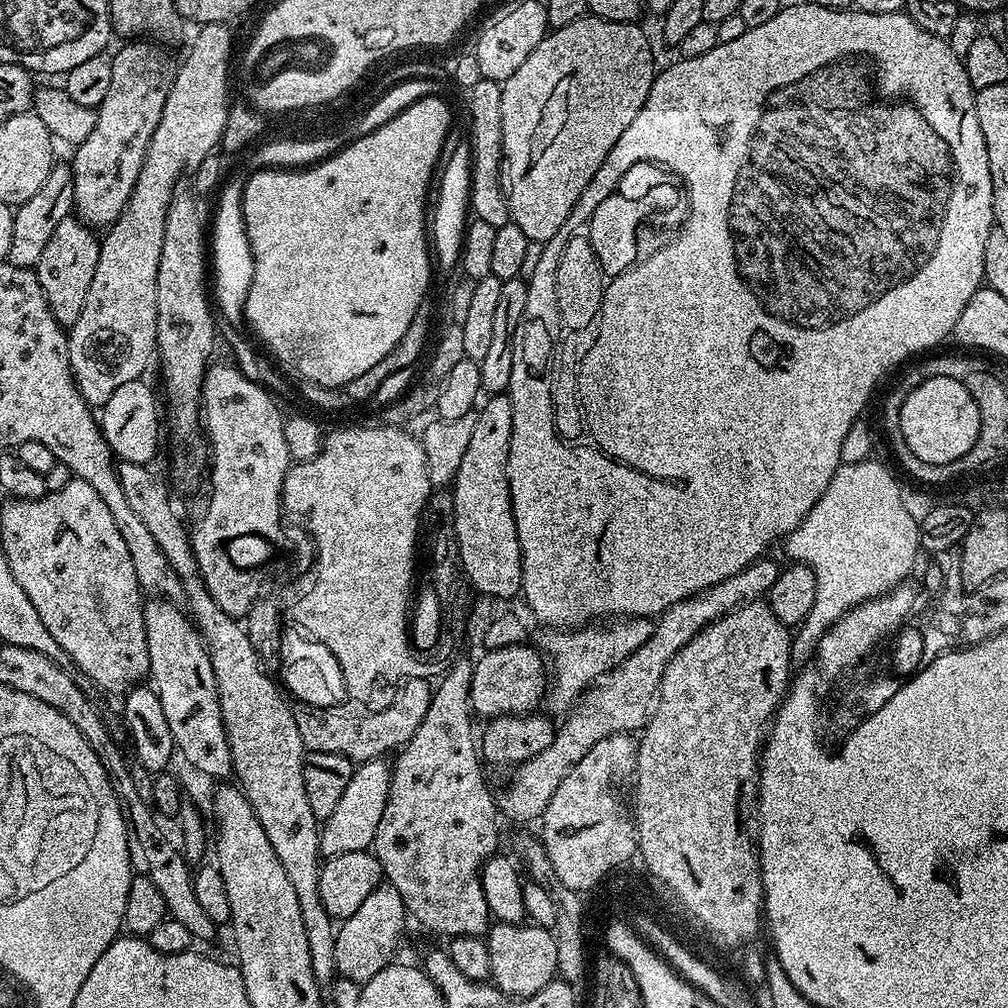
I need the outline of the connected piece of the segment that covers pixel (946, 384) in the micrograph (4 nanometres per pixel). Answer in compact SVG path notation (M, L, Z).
M930 378L910 390L902 402L900 426L902 437L917 458L926 463L946 464L962 458L972 449L980 433L980 415L963 380Z

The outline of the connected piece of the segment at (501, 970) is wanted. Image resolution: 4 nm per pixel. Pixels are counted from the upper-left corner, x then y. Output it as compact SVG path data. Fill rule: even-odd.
M532 922L523 924L493 923L486 933L492 967L491 983L508 996L523 998L538 994L551 980L557 979L558 946L549 929Z

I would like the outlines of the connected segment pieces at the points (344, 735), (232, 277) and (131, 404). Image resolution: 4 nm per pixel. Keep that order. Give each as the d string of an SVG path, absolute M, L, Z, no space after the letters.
M424 678L404 681L398 689L398 695L387 708L372 710L364 714L368 716L343 716L336 708L312 708L309 704L293 703L291 710L294 714L294 722L298 726L298 734L302 734L305 749L308 752L338 754L353 762L375 760L388 754L384 752L395 753L408 743L408 739L418 730L422 718L426 718L426 710L430 706L434 693L433 685L431 683L428 685L426 681L427 679Z
M240 171L219 193L214 222L210 224L210 264L214 266L214 290L212 296L221 317L235 325L244 318L245 298L248 297L253 282L253 254L246 234L243 216L244 188L248 184L249 171Z
M143 379L126 382L126 386L118 386L114 394L110 394L110 402L106 402L98 412L98 427L108 444L109 453L117 461L151 465L156 451L160 448L160 428L162 432L162 408L156 405L156 396L152 388L144 384Z

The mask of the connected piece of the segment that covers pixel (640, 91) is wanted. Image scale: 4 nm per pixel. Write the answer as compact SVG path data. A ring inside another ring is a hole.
M586 14L578 22L570 22L570 26L551 29L544 40L538 42L534 54L530 54L530 58L526 58L526 62L522 62L522 66L518 66L518 70L514 70L514 74L510 74L510 78L503 81L500 93L502 94L502 142L506 161L508 214L511 223L516 224L522 230L522 234L526 234L528 241L549 240L554 238L554 234L558 234L558 230L562 230L566 218L570 218L570 210L574 210L574 202L578 202L578 194L582 194L582 190L590 186L590 178L598 174L598 166L602 166L606 154L614 150L614 142L618 142L622 130L626 130L626 126L634 122L638 110L642 110L650 94L650 86L656 81L658 65L652 57L652 44L648 41L647 34L639 28L640 26L636 22L619 24L613 20L602 20L598 16Z

